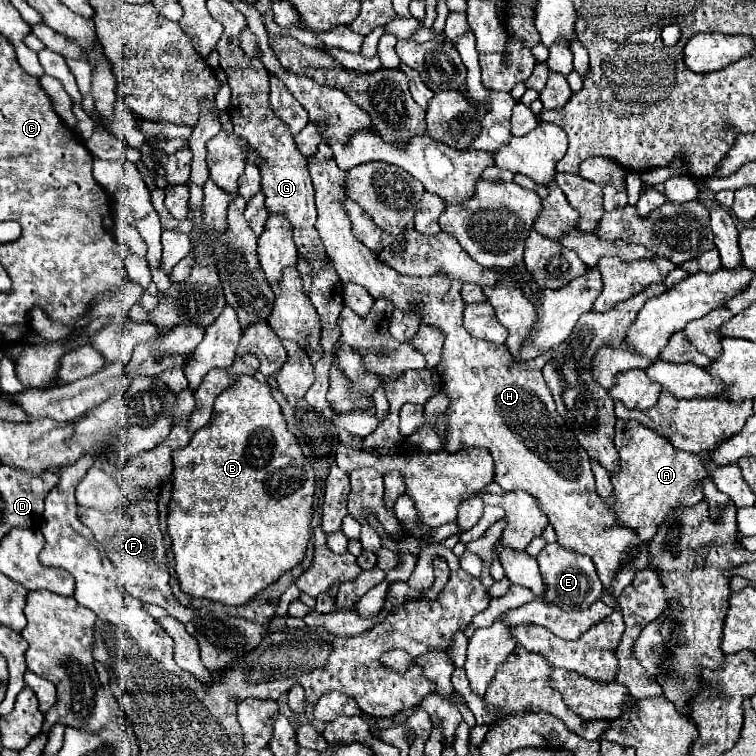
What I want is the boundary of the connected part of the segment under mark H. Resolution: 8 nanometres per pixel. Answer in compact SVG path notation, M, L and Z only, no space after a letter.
M321 142L317 152L309 158L309 172L315 186L315 228L341 280L345 284L361 284L373 298L385 296L403 310L421 304L421 324L431 324L445 334L441 360L445 364L445 376L441 384L451 398L445 412L449 420L445 450L459 452L475 446L487 448L495 458L495 482L505 492L525 490L535 496L541 510L549 516L559 544L571 552L591 556L599 580L605 588L611 588L611 576L619 572L623 556L627 556L635 544L643 542L635 536L635 532L631 532L631 528L625 528L615 520L615 514L601 504L599 496L593 498L595 480L589 456L583 452L575 436L571 436L567 426L563 432L563 420L555 410L551 390L541 374L541 368L553 360L553 350L537 356L535 360L511 364L507 350L501 350L499 344L475 340L463 326L465 302L461 298L459 280L449 280L445 274L425 278L402 275L387 264L379 264L379 260L375 260L375 252L353 236L351 220L343 208L343 200L347 198L343 192L347 172L339 170L335 156L325 142Z

